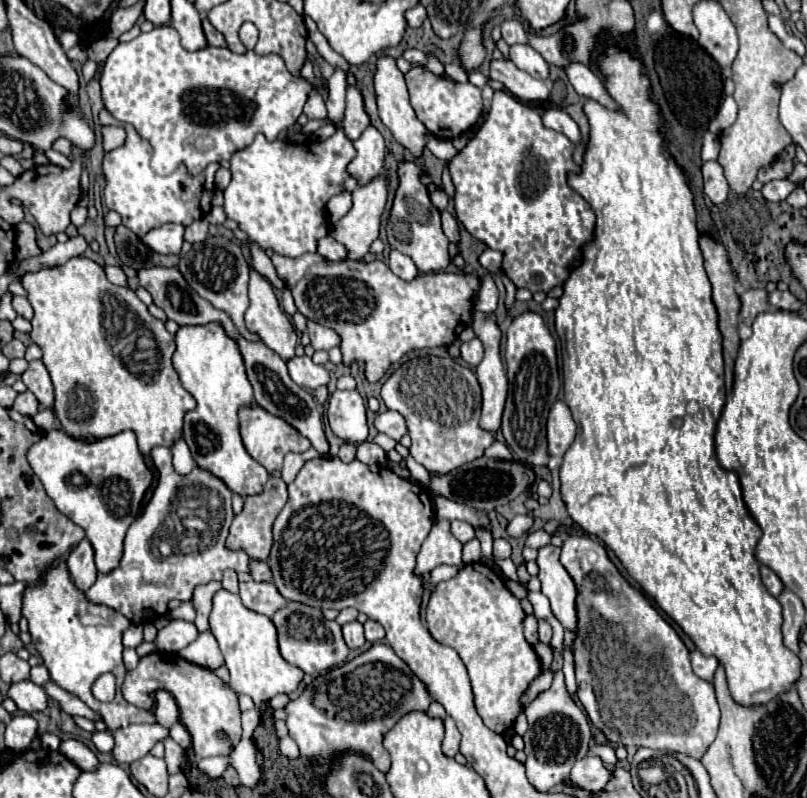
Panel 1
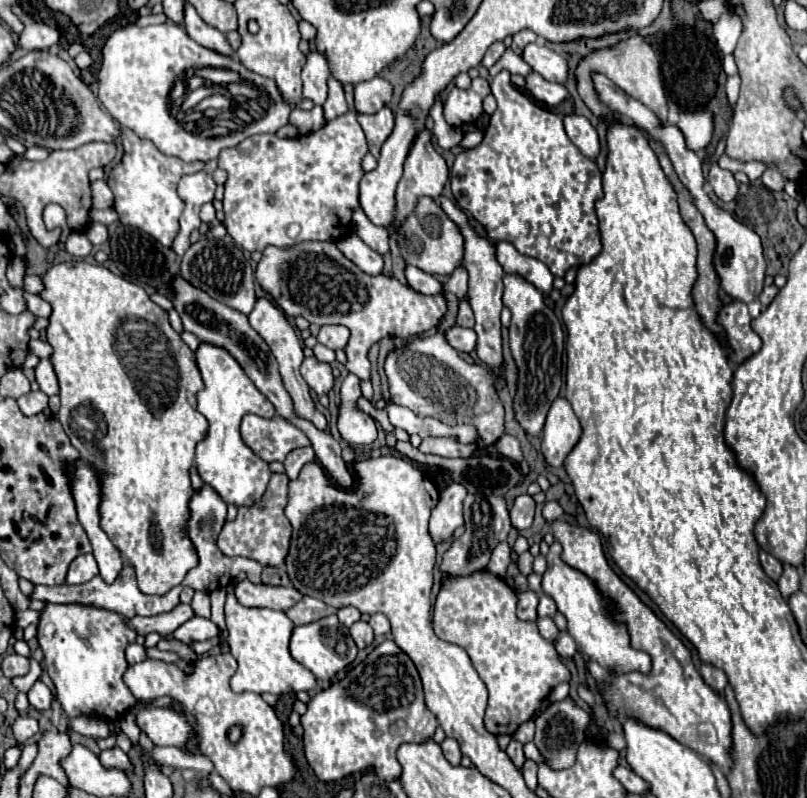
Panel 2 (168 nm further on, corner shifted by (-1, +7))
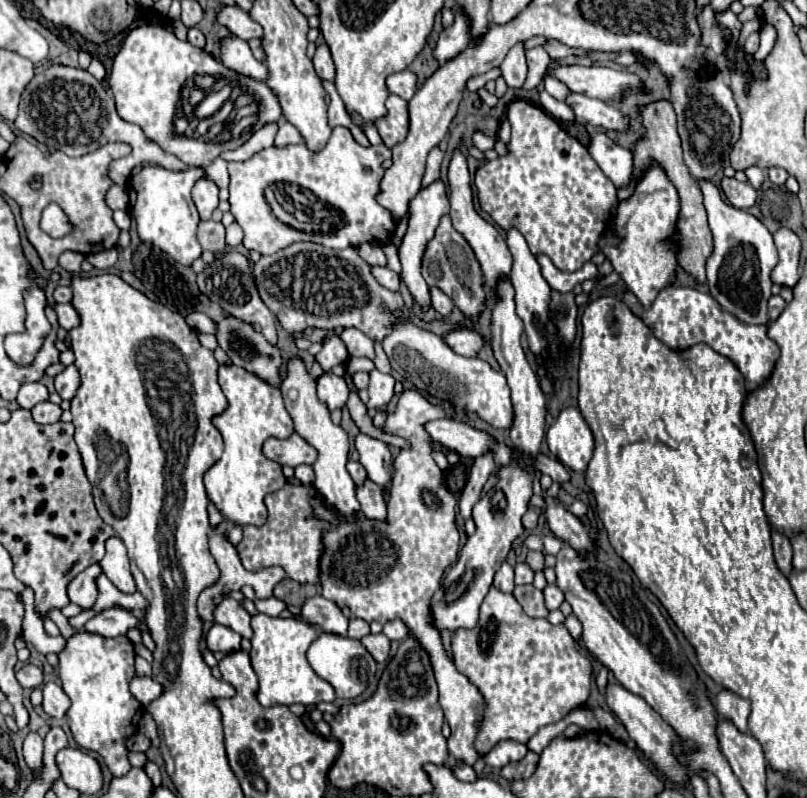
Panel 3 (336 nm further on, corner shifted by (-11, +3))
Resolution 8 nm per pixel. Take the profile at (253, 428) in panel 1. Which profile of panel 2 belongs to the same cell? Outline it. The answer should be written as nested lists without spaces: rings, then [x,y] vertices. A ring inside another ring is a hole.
[[[255,415],[243,417],[241,439],[257,457],[267,463],[285,461],[287,453],[309,445],[307,435],[279,415],[275,415],[271,421]]]

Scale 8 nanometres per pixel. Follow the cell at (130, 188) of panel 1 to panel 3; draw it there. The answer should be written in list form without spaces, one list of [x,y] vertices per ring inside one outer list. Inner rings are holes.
[[[145,165],[139,173],[129,179],[129,215],[137,223],[137,233],[143,241],[151,241],[175,261],[191,265],[201,257],[201,245],[197,241],[199,215],[191,201],[191,187],[203,177],[201,167],[185,169],[173,173],[171,169],[161,169],[159,165]]]

